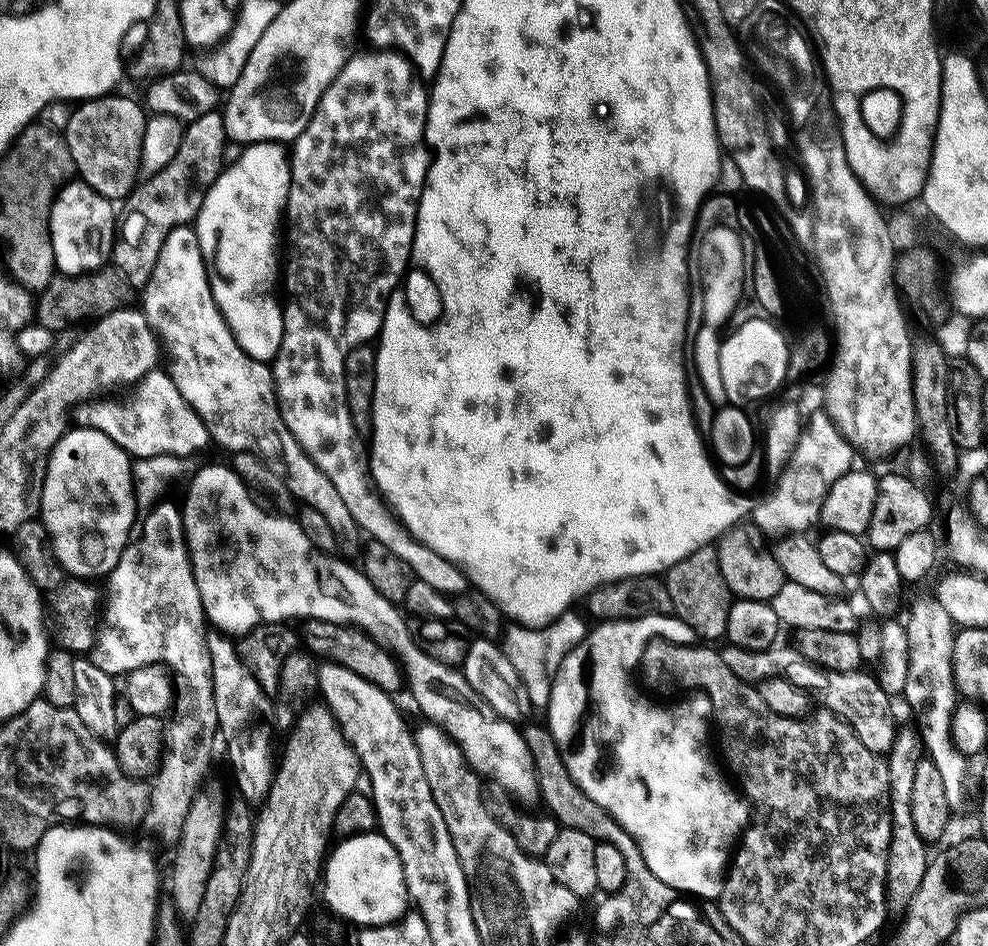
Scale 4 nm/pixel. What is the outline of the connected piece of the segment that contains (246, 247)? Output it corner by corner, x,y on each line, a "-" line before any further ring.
258,141
247,145
240,157
221,171
214,186
210,186
194,221
204,265
208,268
208,281
221,316
230,326
238,346
242,346
250,358
265,362
276,359
284,333
284,309
281,297
276,297
282,276
282,252
276,249
276,243
282,240
282,221
286,216
291,181
292,161
283,143

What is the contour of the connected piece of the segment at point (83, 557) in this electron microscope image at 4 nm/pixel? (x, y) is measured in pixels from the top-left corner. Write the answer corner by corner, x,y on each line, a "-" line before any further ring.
91,426
84,428
69,427
48,459
46,478
42,486
40,503
41,520
46,526
52,540
59,562
65,573
72,578
107,577
118,566
124,548
130,543
133,535
132,523
137,523
136,491
132,488
133,457
129,456
112,441
103,430

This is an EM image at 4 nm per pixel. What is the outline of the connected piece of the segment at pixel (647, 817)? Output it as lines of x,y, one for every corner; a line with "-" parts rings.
674,614
671,616
639,616
633,620
605,620
589,627
582,642
578,646
574,646
574,650
570,650
570,654
566,654
566,658
560,663
560,669
557,670
556,676
552,680
552,693
546,705
546,713
548,712
546,726
555,738
556,745
566,762
566,768
570,770
576,784
583,789
587,796
594,798
594,802
598,802
598,806
602,806
602,810
611,814
624,827
626,834
630,834
630,838
634,838
634,842
638,842
638,850
642,850
642,858
646,858
646,866
650,866
650,870
654,870
657,878
662,878
662,882
666,882
666,886
673,888
677,894
689,892
692,896
701,896
704,900
716,902
719,901
724,889
724,878
730,867
730,857
748,826
750,805
731,783
728,785
724,781
725,773
719,767
716,769
712,765
712,756
708,753
708,728
710,732
710,717
712,715
710,698
703,694
692,694
689,695
692,696
689,700
680,700
677,704
672,704
660,712
659,706
650,697
643,696
636,689
636,684
632,681
632,672
634,676
642,658
642,650
646,650
650,641
661,638
668,639
672,644
690,645
695,645
698,640
696,631
690,626
686,626
686,622
682,622

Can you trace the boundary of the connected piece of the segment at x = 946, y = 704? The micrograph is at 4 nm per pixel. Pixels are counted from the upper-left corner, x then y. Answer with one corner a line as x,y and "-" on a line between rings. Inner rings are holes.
935,602
915,606
910,621
905,621
907,641
910,642
910,667
902,693
918,722
918,735
928,758
941,772
942,782
950,794
956,794
968,776
967,756
956,747
952,738
952,722
960,700
953,674
953,638
956,626
952,619

